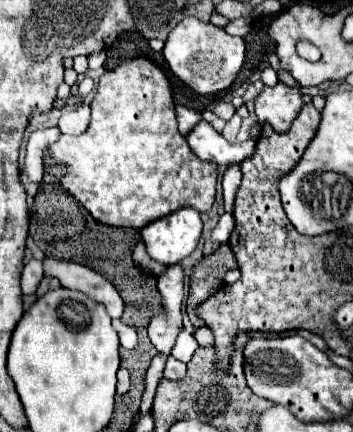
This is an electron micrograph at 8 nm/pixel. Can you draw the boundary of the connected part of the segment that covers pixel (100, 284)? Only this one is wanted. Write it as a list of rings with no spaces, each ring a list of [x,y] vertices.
[[[43,259],[43,265],[45,273],[57,277],[63,287],[83,291],[91,299],[103,303],[113,319],[119,319],[123,315],[123,299],[119,291],[97,271],[79,263],[57,261],[57,259]]]

